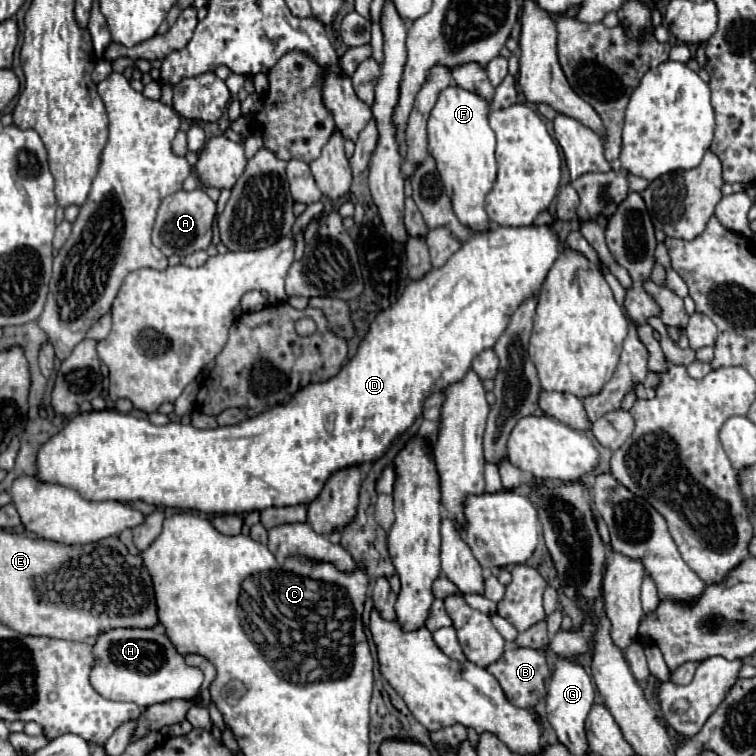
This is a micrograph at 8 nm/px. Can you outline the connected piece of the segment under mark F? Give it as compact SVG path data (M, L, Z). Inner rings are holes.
M450 86L440 92L428 118L428 152L436 160L444 190L454 206L454 214L472 230L484 230L490 224L484 212L484 198L496 180L496 138L488 126L488 114L490 104L482 96L460 86Z

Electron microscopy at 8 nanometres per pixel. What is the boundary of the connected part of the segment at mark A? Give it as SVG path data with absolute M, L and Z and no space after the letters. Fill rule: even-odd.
M200 188L192 192L180 190L176 194L170 194L162 200L158 208L158 216L156 216L156 224L152 232L152 244L160 248L164 256L176 254L180 256L180 260L184 260L184 256L196 250L206 250L212 242L214 214L216 214L216 202L212 202L208 194Z

